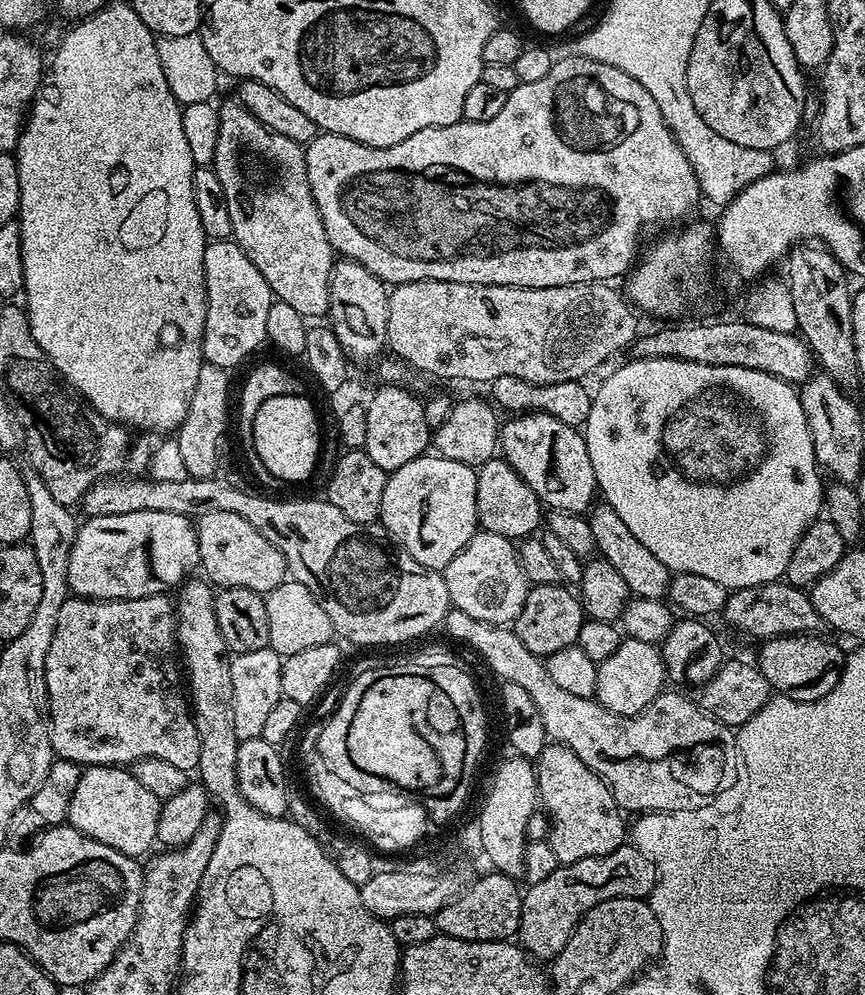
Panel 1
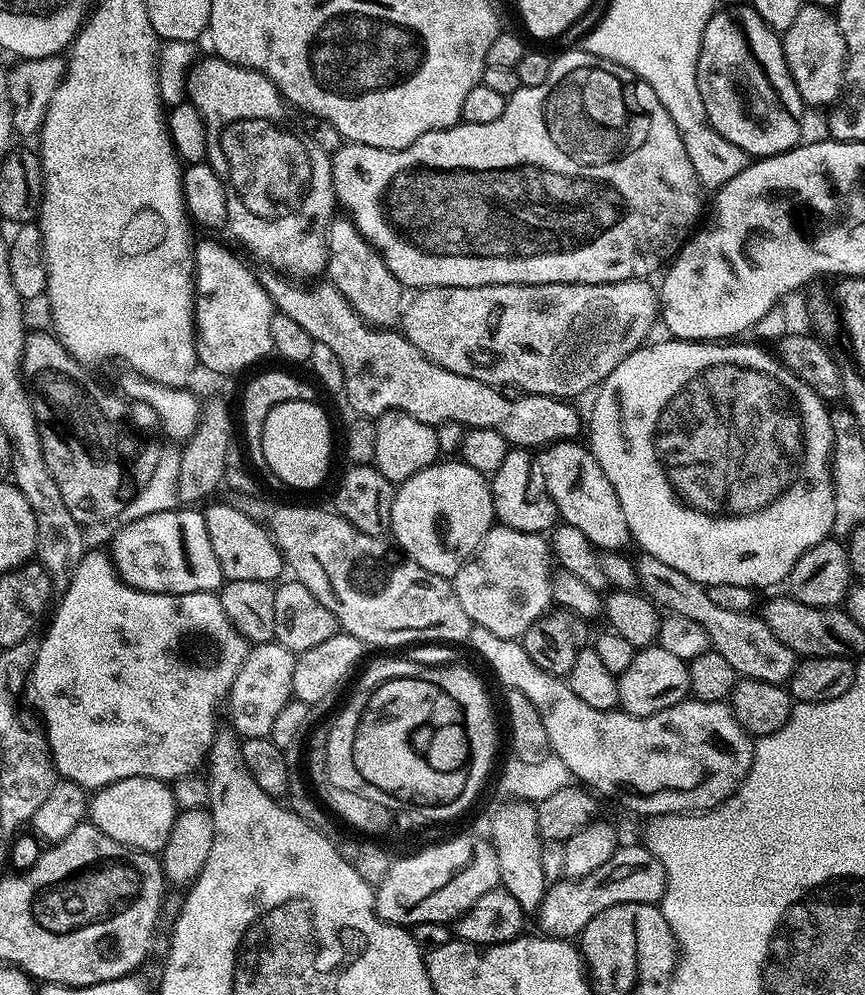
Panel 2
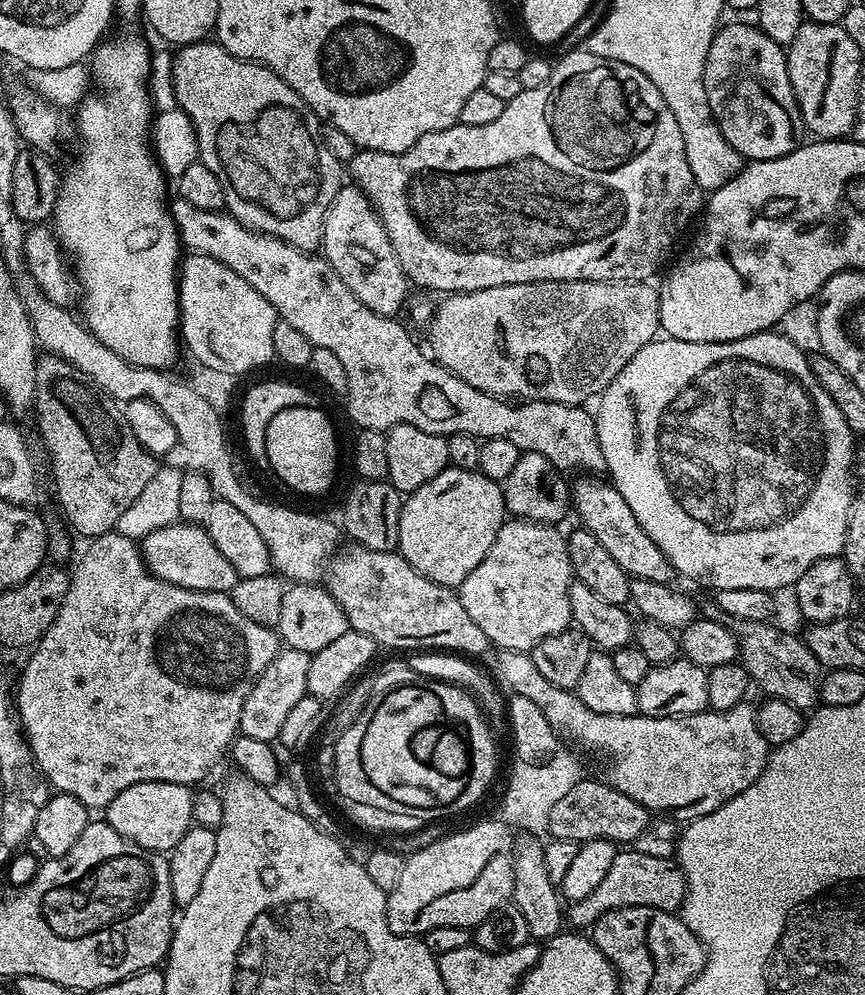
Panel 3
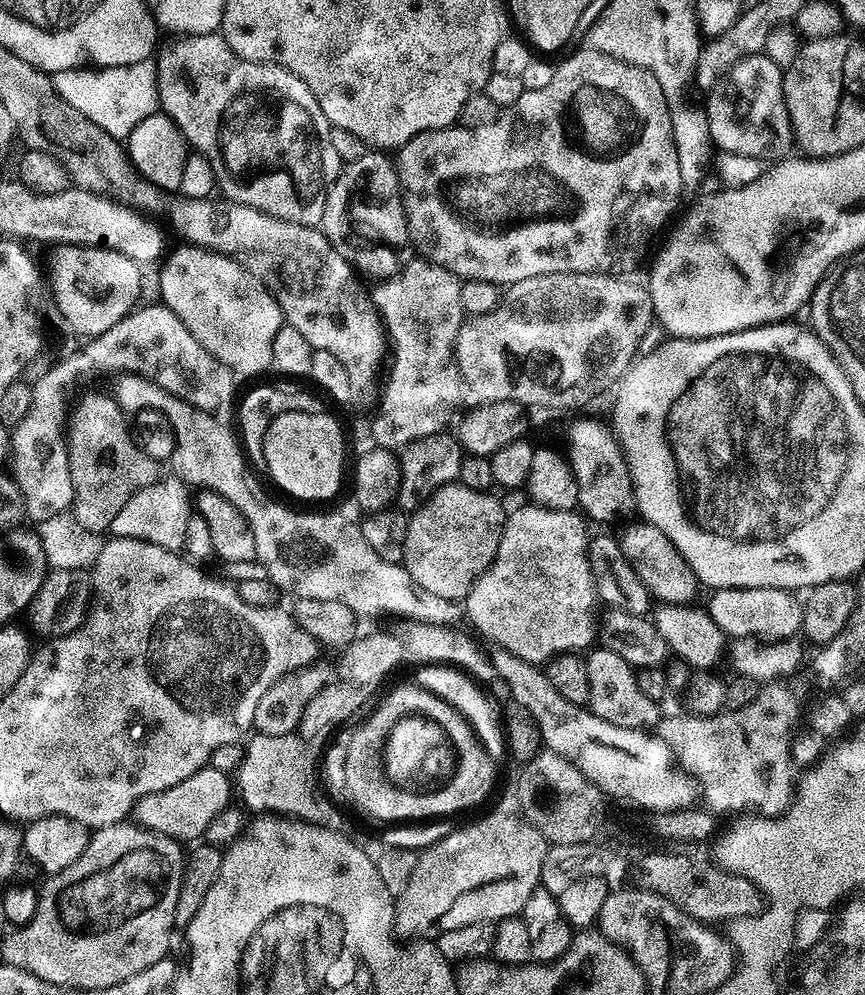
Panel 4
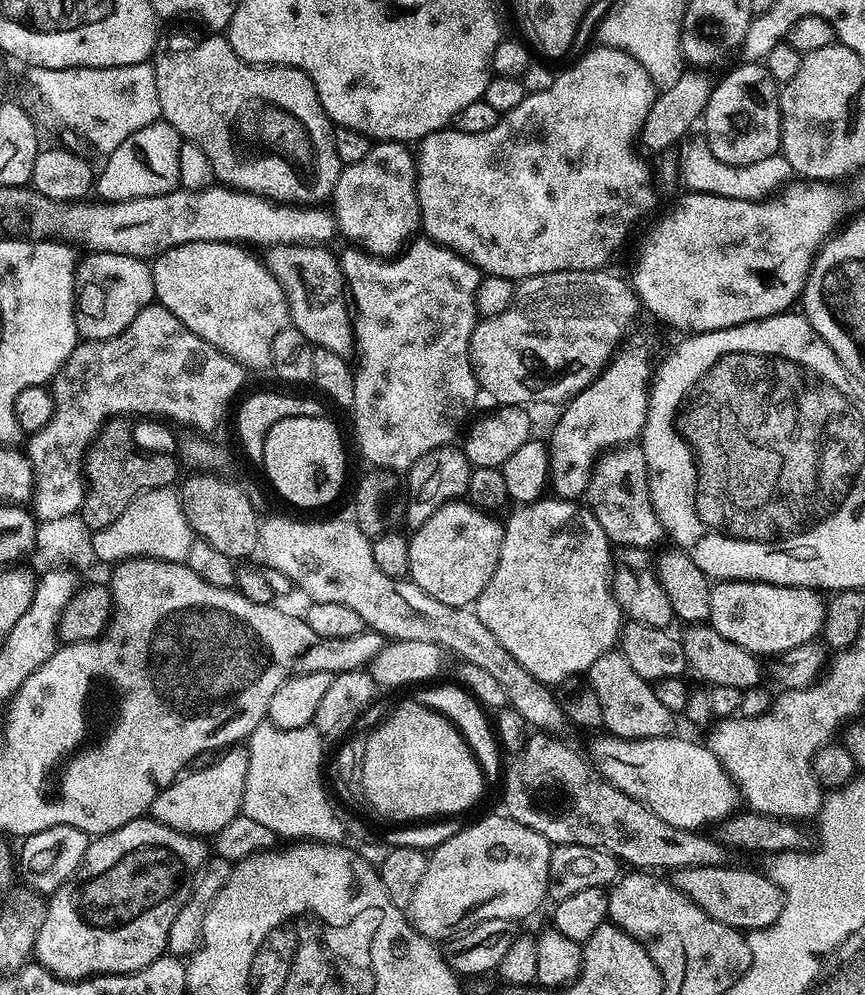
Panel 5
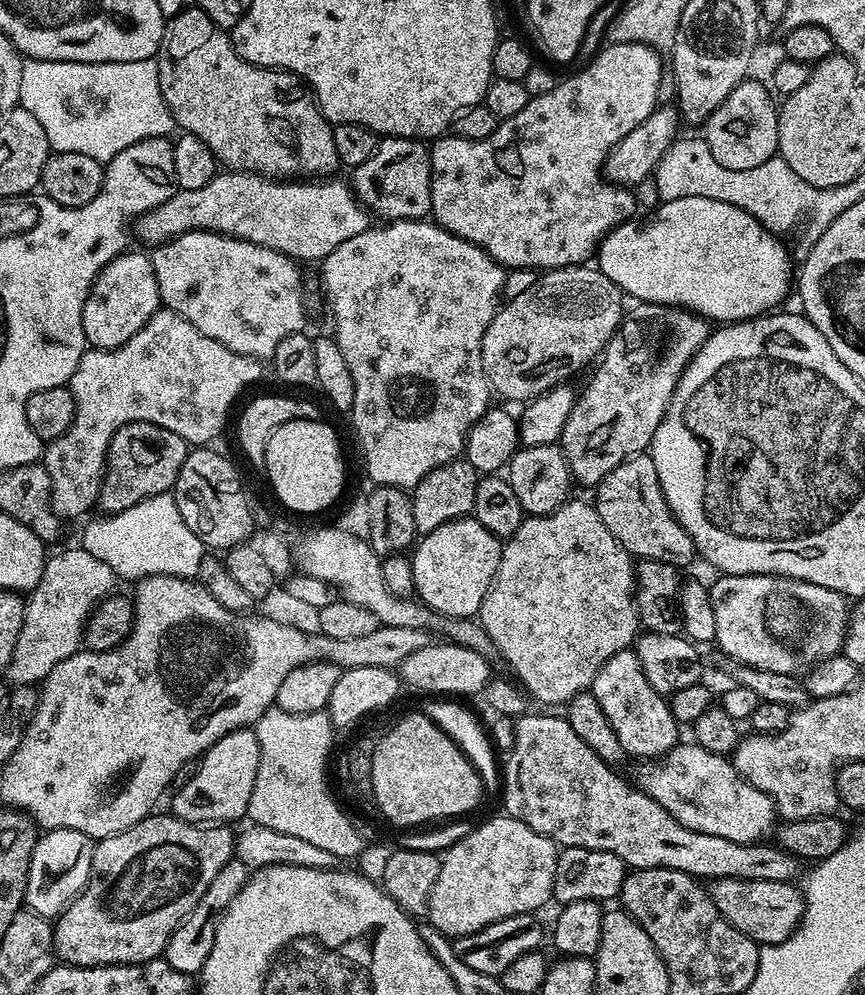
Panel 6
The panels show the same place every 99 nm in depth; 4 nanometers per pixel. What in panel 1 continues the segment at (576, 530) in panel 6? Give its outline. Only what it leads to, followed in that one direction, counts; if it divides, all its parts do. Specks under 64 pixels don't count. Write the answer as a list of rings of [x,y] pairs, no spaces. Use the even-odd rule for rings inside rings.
[[[476,531],[470,538],[470,542],[466,542],[466,546],[462,546],[462,550],[458,550],[454,558],[450,558],[450,562],[442,569],[442,575],[446,582],[446,590],[452,599],[451,607],[462,610],[462,614],[470,614],[470,618],[478,618],[487,624],[508,626],[516,621],[518,614],[522,614],[522,606],[526,602],[530,585],[520,565],[517,545],[502,534]]]

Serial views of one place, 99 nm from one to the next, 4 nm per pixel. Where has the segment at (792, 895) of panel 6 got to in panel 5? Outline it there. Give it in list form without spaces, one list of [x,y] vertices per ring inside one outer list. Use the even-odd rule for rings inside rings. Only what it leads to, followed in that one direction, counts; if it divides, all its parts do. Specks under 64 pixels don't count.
[[[724,864],[714,866],[689,866],[677,868],[671,873],[670,882],[690,902],[697,904],[710,918],[731,928],[751,930],[770,926],[782,914],[784,895],[763,871],[751,872],[748,868],[728,868]]]

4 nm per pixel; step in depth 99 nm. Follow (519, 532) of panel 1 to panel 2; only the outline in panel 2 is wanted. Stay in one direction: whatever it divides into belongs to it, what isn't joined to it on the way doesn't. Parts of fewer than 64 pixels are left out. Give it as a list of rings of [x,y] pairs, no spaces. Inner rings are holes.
[[[509,447],[502,466],[491,473],[492,502],[499,523],[523,532],[547,533],[557,523],[556,507],[534,467],[534,456],[529,449]]]

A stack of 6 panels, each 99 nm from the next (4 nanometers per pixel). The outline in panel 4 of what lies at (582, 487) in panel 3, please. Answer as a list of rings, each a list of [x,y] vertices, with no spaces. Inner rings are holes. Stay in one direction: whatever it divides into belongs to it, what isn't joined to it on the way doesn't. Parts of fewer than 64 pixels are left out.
[[[637,522],[637,524],[628,524],[624,528],[624,533],[619,533],[620,550],[626,562],[634,566],[634,574],[642,578],[642,586],[646,586],[649,597],[653,601],[661,604],[692,604],[695,601],[696,588],[698,581],[694,570],[678,554],[678,546],[658,530],[658,526]]]

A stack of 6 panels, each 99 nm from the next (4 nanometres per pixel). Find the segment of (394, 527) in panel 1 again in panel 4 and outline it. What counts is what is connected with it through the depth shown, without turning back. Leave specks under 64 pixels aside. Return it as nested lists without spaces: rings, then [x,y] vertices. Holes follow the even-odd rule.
[[[453,482],[442,486],[438,491],[429,498],[421,508],[417,508],[415,512],[408,516],[408,529],[406,530],[406,546],[404,547],[404,562],[403,567],[409,572],[409,576],[417,588],[422,591],[429,591],[430,594],[438,594],[441,598],[454,600],[457,602],[463,601],[468,592],[474,586],[476,579],[483,574],[490,566],[490,562],[494,562],[494,554],[498,554],[498,542],[502,538],[502,530],[504,529],[504,517],[506,508],[503,508],[498,501],[492,497],[491,491],[480,491],[478,489],[470,489],[468,486],[459,482]]]

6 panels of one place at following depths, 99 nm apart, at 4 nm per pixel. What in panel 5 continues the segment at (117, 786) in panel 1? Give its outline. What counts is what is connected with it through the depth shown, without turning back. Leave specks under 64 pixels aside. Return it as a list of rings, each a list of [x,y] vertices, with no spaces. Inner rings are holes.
[[[232,746],[221,756],[224,757],[221,760],[213,759],[206,769],[185,771],[176,777],[169,788],[163,788],[152,803],[151,819],[188,836],[212,838],[218,830],[222,830],[222,826],[226,826],[226,822],[230,822],[230,818],[241,815],[246,790],[248,749]]]

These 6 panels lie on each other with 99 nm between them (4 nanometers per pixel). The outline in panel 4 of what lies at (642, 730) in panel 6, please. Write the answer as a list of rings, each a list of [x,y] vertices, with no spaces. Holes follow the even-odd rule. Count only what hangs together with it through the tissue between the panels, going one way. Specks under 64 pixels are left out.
[[[596,646],[587,653],[584,665],[586,666],[586,678],[590,682],[587,707],[591,708],[594,715],[598,718],[606,718],[606,722],[614,722],[614,726],[641,730],[653,729],[660,723],[661,705],[655,700],[646,698],[646,694],[642,694],[636,678],[637,669],[628,664],[626,658],[614,654],[614,650]]]

